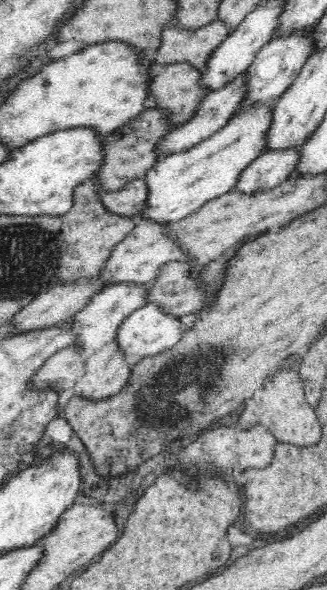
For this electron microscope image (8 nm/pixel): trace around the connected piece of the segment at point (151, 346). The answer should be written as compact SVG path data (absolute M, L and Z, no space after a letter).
M147 304L138 308L120 324L115 338L117 350L124 354L125 361L128 364L134 366L145 361L146 358L152 359L173 349L183 338L181 326L179 318L164 314L155 305Z

